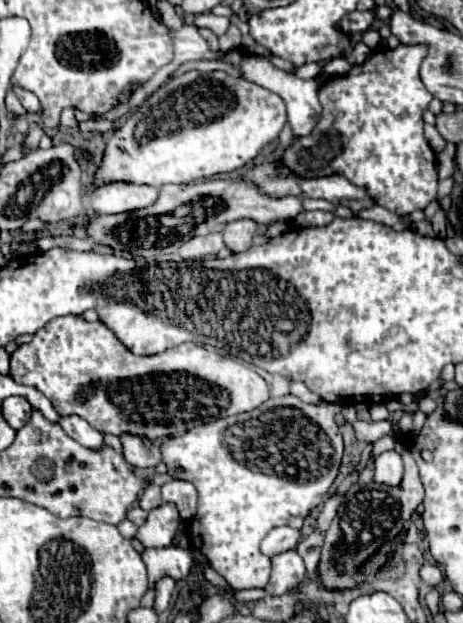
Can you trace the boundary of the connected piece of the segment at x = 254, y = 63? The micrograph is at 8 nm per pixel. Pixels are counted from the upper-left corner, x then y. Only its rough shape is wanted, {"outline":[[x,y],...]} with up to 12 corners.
{"outline":[[228,50],[244,78],[288,106],[296,138],[320,122],[318,82],[278,70],[262,56]]}

